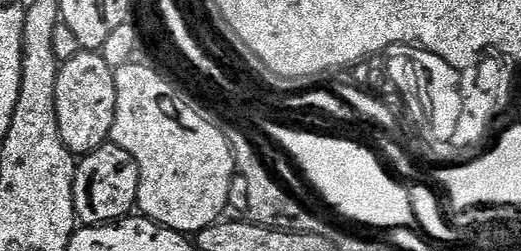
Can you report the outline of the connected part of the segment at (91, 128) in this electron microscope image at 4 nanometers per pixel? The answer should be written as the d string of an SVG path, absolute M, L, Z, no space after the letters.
M82 52L61 63L59 80L55 84L55 112L63 144L74 156L84 156L110 141L109 133L115 124L115 76L113 69L99 52Z

